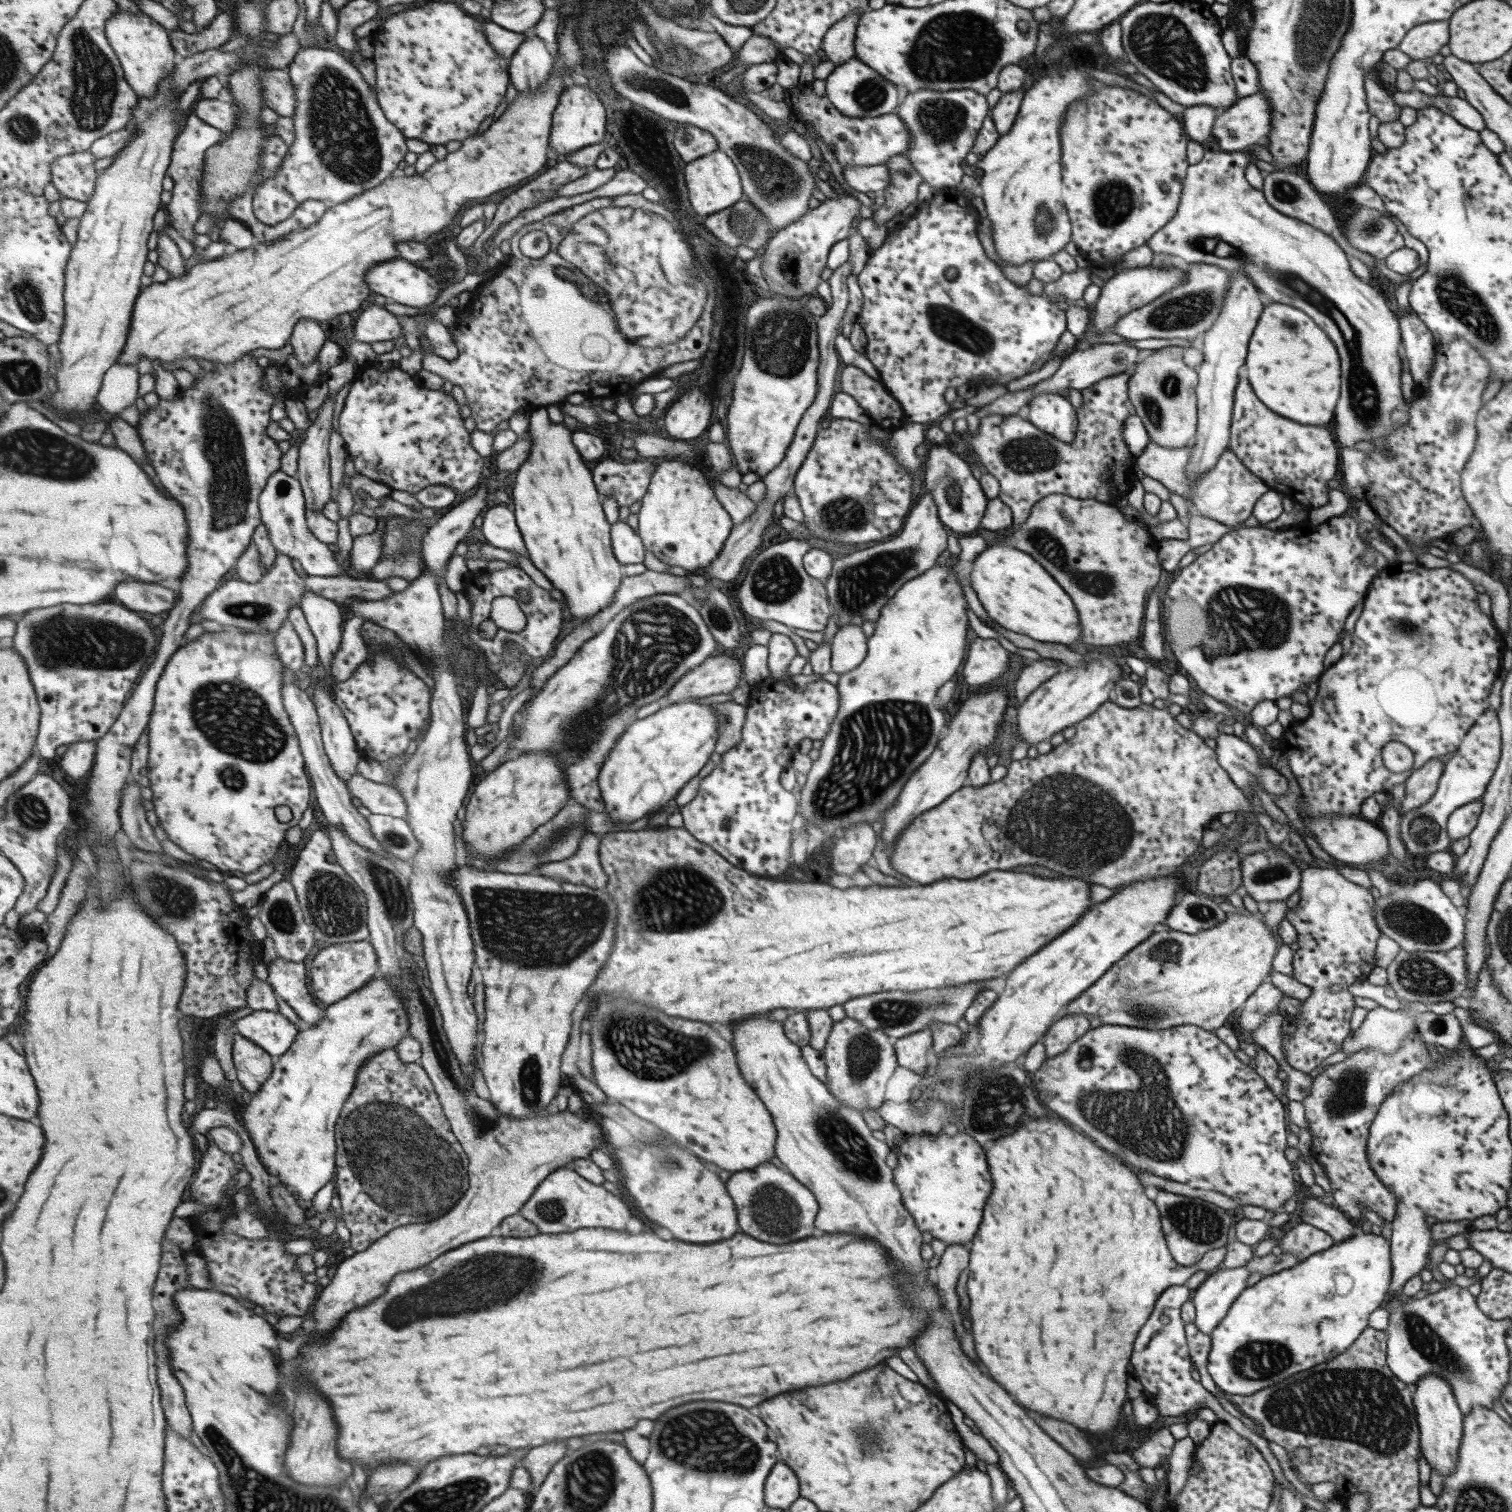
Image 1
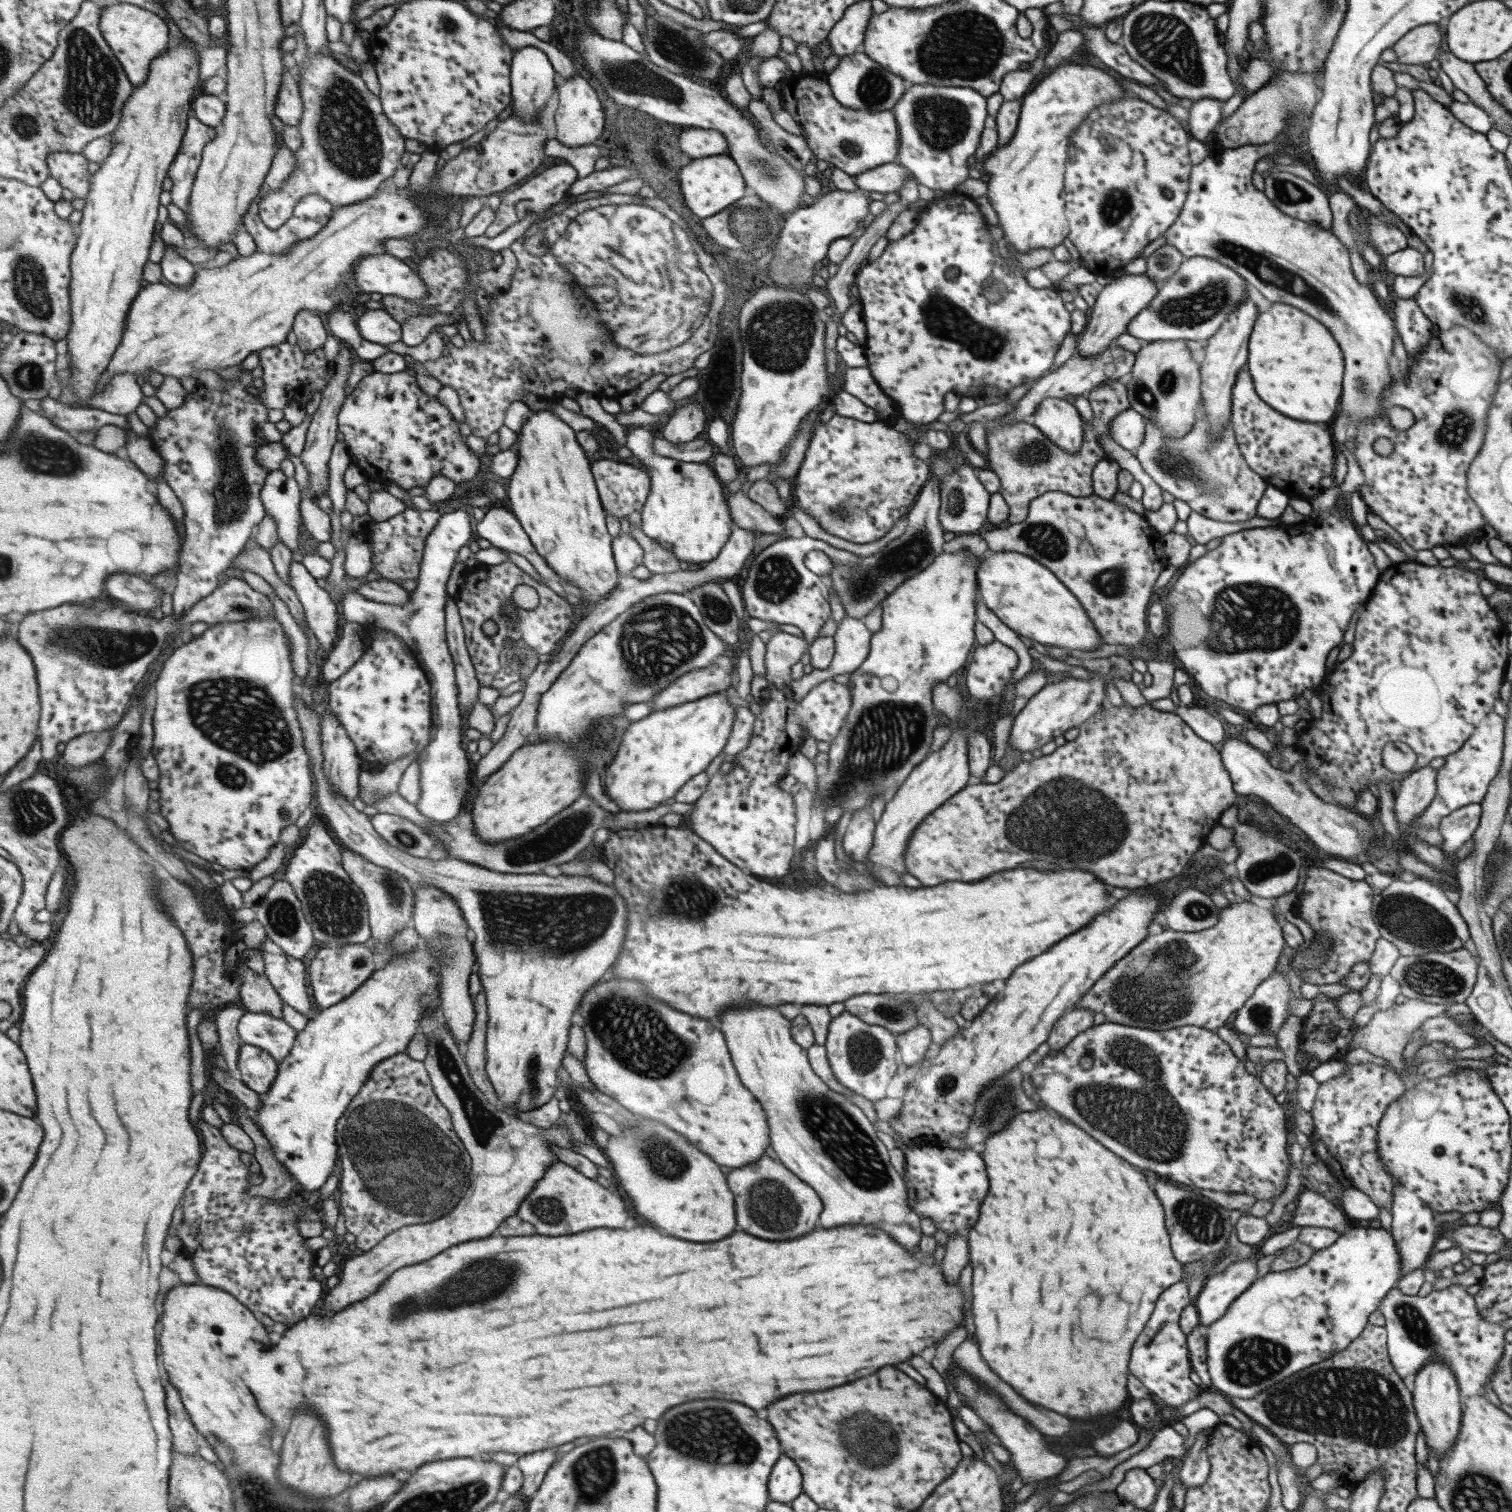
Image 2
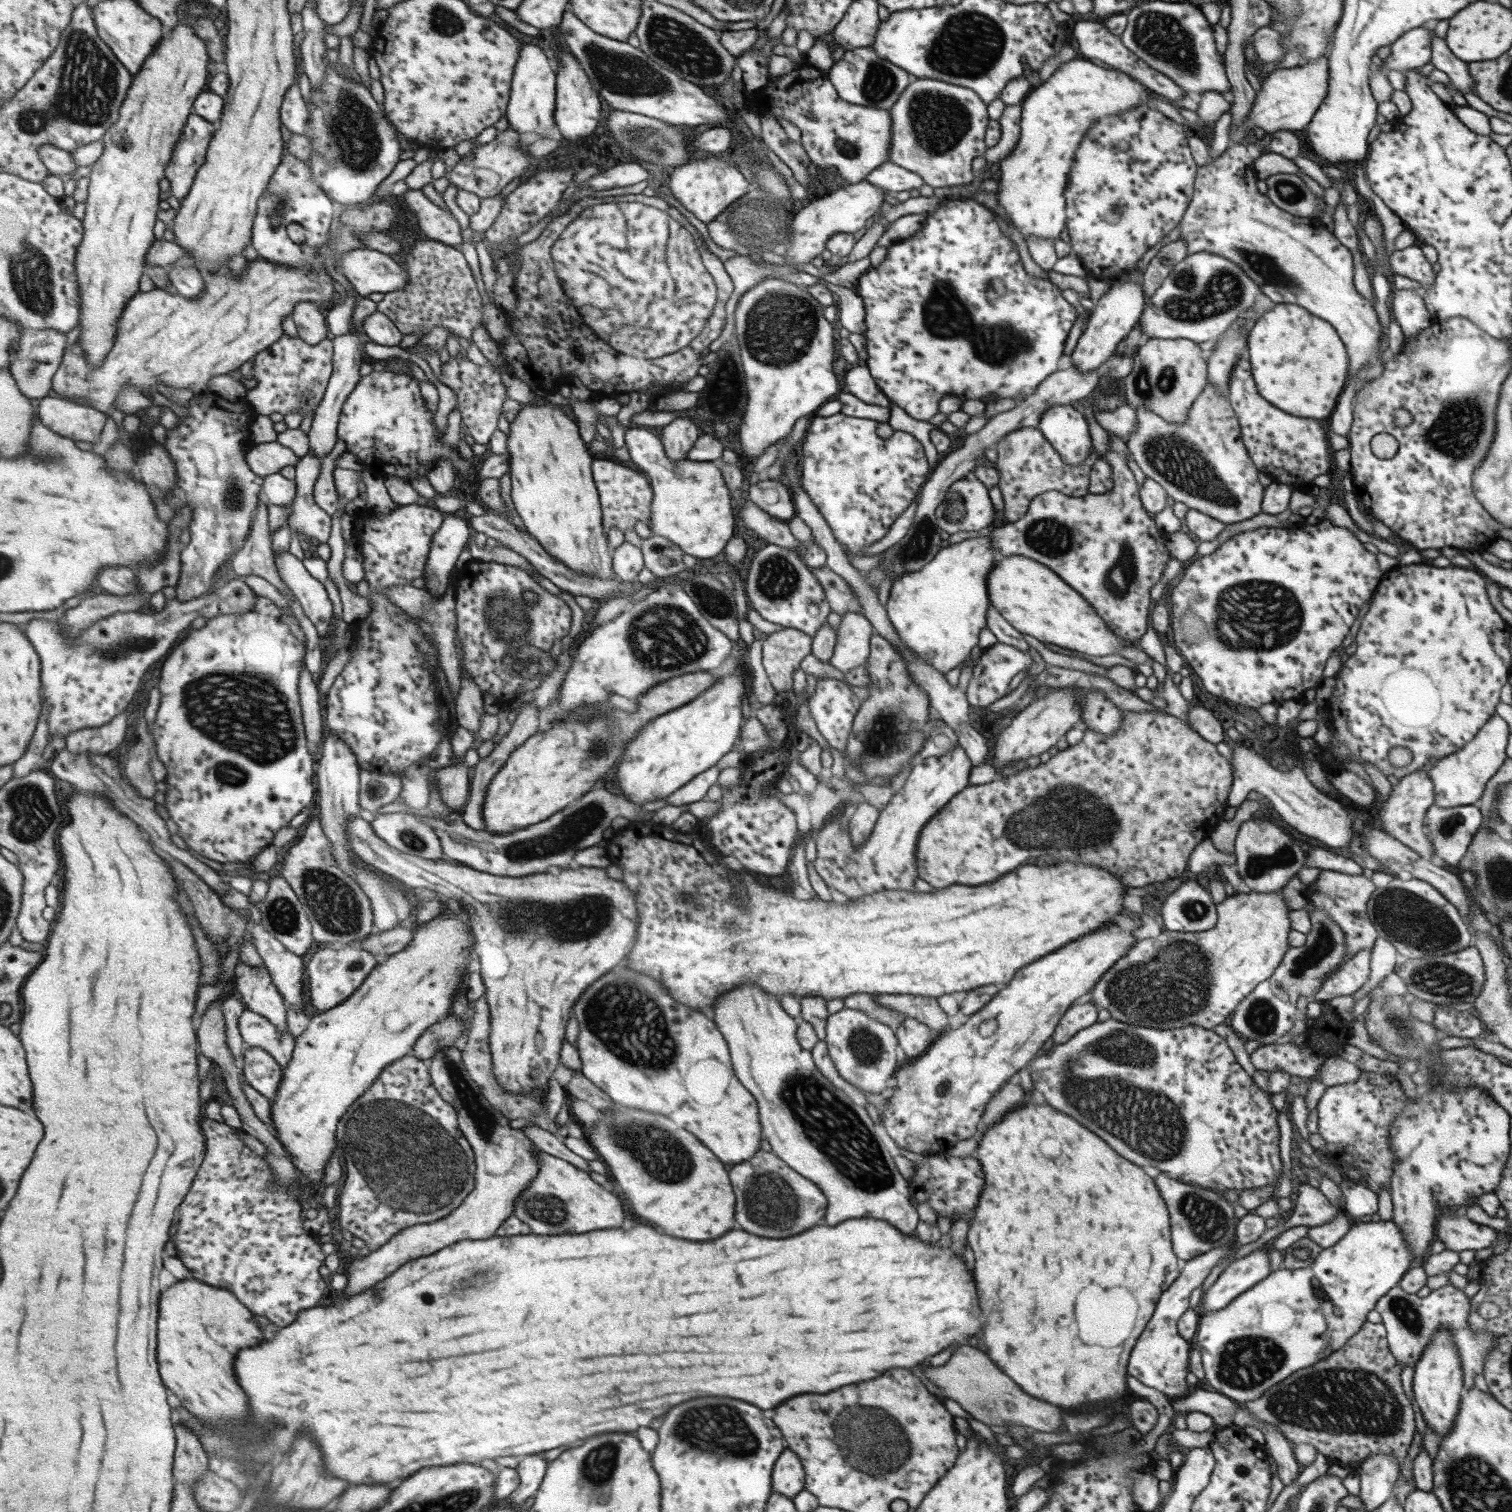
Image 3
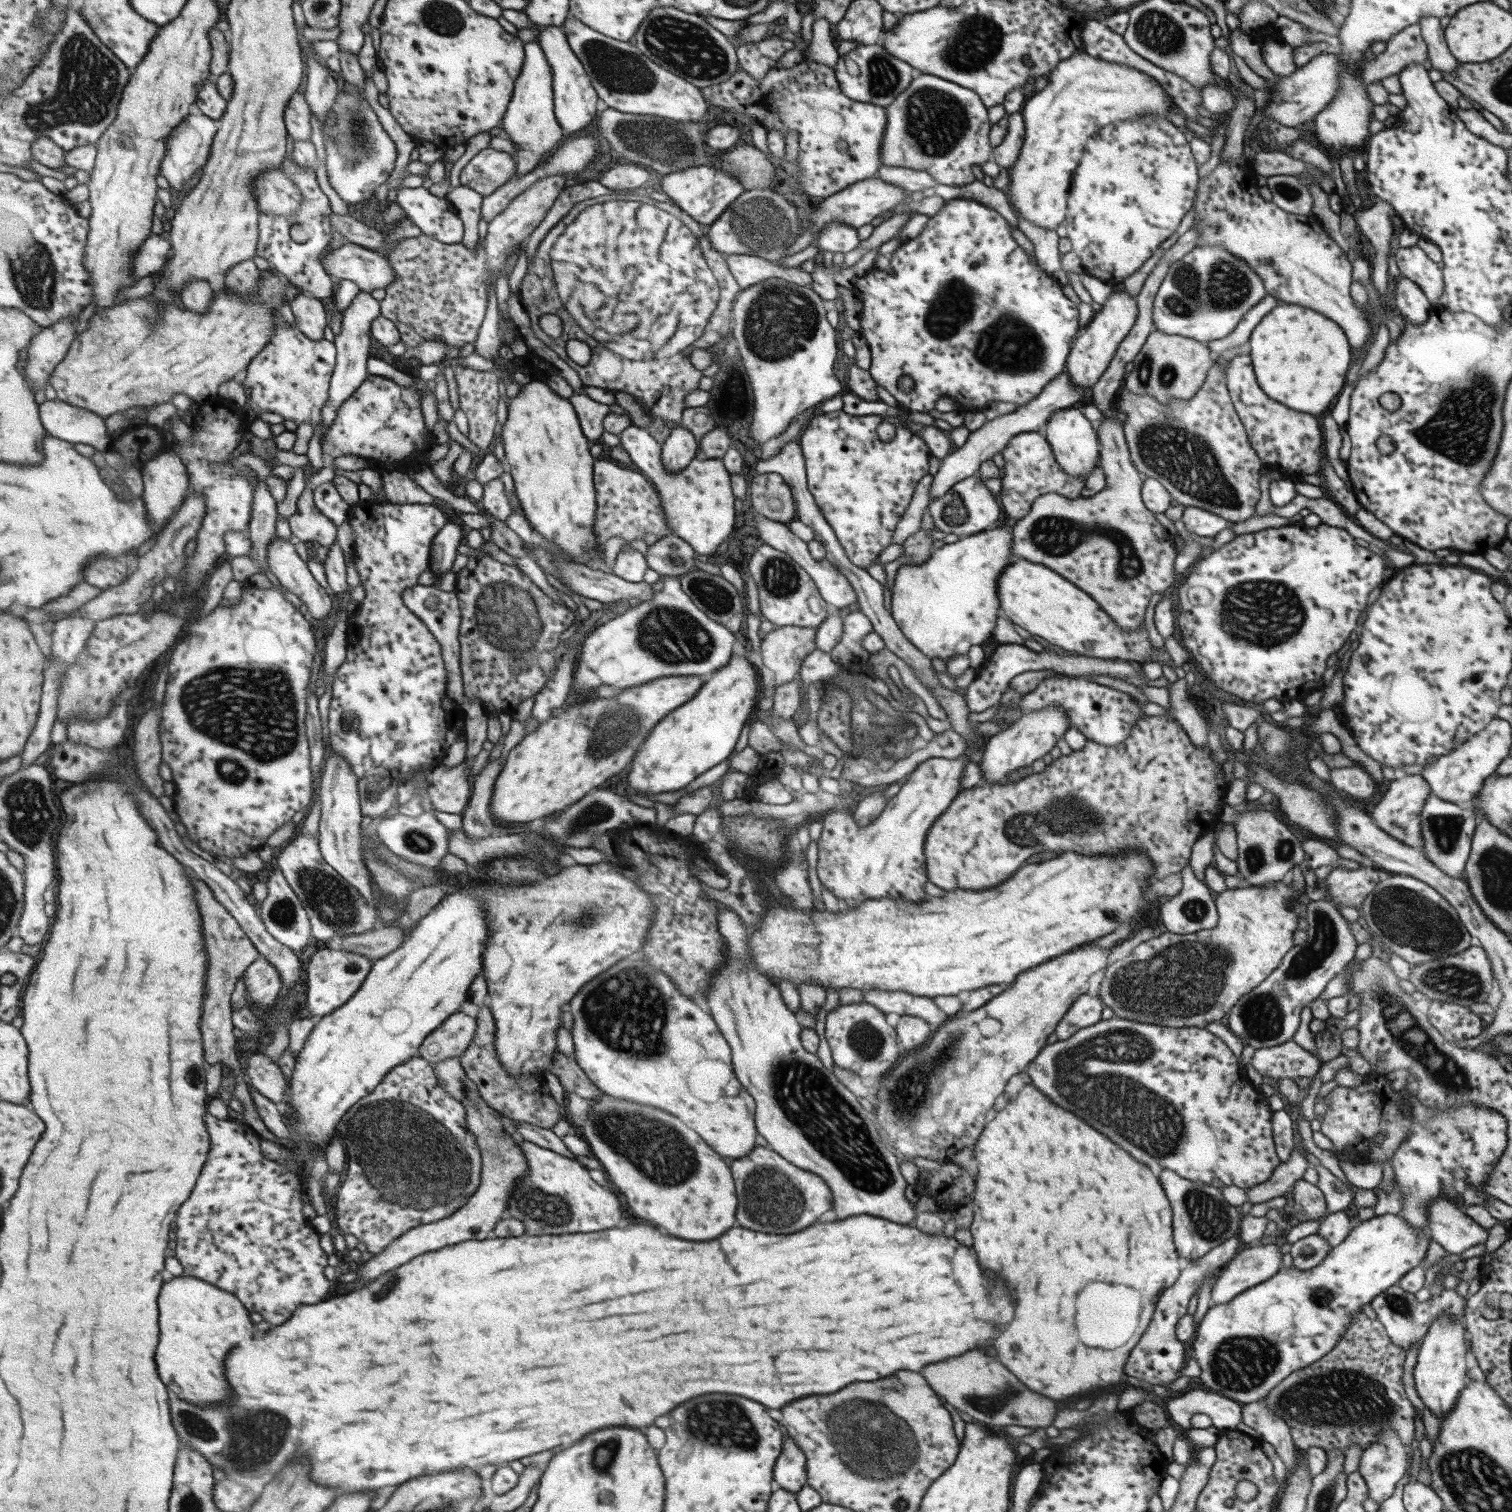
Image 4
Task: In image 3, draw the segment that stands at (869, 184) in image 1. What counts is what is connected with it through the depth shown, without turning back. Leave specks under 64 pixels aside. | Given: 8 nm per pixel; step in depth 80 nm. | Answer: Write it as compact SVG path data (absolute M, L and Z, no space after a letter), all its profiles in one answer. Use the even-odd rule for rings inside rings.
M885 161L875 170L871 171L865 182L869 182L871 186L889 190L889 192L903 192L903 190L911 190L912 188L919 188L923 185L921 178L917 174L913 174L893 164L893 162Z

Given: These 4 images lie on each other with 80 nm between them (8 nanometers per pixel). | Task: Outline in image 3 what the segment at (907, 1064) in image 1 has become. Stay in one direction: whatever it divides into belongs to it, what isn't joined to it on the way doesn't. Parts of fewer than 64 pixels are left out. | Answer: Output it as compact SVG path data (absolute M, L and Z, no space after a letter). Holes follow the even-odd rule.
M907 1017L895 1028L894 1035L906 1056L905 1060L918 1058L935 1038L928 1026L914 1018Z

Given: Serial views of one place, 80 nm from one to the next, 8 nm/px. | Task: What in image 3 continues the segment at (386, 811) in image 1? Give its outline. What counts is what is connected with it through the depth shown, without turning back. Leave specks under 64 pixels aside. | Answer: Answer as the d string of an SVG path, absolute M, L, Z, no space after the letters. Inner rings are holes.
M602 787L590 790L579 801L575 801L547 821L506 835L493 835L486 830L475 830L462 818L447 823L432 817L415 816L419 817L420 821L433 825L445 844L444 853L455 862L495 876L513 877L546 873L549 866L573 865L577 851L599 844L608 828L618 827L622 823L648 821L650 818L648 809L644 810L643 807L637 806L623 794L611 794Z

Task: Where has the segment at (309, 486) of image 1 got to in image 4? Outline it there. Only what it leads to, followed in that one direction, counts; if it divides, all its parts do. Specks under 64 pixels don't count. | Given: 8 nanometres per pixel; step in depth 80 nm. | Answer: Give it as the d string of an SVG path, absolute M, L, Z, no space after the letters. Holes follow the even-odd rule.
M363 291L356 295L343 313L342 331L334 339L338 350L338 361L331 379L330 395L321 415L321 423L319 423L319 426L322 427L320 428L322 442L324 442L326 432L333 426L333 422L337 420L340 406L348 398L351 398L351 395L362 386L369 376L367 362L369 362L369 358L373 355L373 350L375 350L373 349L372 326L381 315L381 301L373 298L371 293Z

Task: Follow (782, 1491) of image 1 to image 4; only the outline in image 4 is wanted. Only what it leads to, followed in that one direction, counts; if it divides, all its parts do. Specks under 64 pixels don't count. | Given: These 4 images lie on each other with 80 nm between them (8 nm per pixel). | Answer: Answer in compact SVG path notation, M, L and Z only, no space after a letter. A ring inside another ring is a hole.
M787 1434L782 1438L782 1448L772 1468L775 1487L795 1494L806 1484L806 1458L797 1443Z

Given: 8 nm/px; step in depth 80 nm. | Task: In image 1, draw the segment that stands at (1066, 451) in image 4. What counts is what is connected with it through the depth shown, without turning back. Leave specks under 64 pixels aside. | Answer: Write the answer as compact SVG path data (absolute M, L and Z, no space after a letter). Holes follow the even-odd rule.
M1043 392L1036 394L1027 403L1022 414L1038 433L1069 444L1073 442L1077 420L1074 406L1065 395Z

